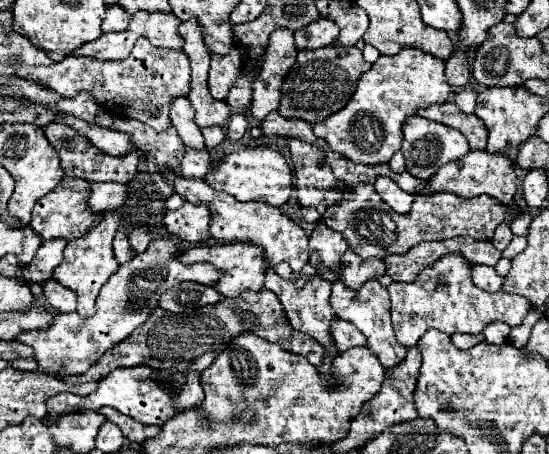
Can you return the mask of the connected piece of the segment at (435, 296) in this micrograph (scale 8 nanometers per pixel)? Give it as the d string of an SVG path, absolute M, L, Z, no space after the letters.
M446 256L446 260L434 262L430 268L424 268L418 278L410 284L390 284L390 314L396 338L402 346L414 346L430 328L436 328L448 336L456 332L478 334L490 322L506 322L508 326L518 326L526 312L530 310L530 302L518 294L508 292L486 292L474 286L470 280L470 262L462 256Z

